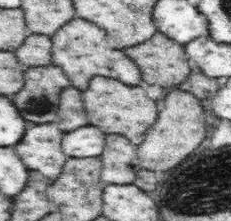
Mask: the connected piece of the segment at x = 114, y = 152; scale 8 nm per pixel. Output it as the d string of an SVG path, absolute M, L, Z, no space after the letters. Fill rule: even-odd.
M105 134L101 180L104 185L125 186L133 183L142 168L137 146L122 134Z

